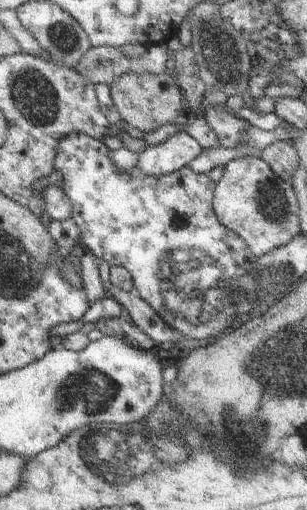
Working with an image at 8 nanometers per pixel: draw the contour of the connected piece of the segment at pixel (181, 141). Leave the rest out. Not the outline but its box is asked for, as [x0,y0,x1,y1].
[138,132,203,176]

